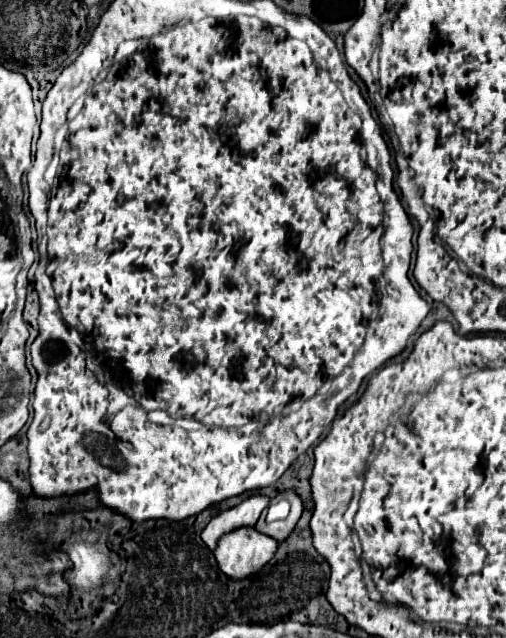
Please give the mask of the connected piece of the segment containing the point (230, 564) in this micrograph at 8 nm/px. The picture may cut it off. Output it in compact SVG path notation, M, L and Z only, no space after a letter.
M234 529L218 541L214 557L222 573L230 579L244 579L258 573L274 555L278 541L258 533L258 529Z

